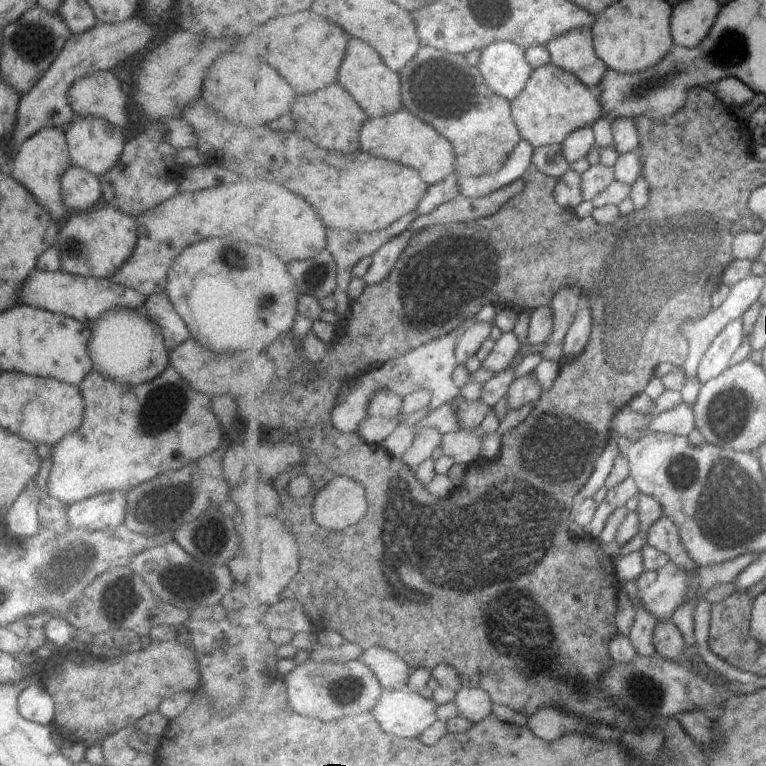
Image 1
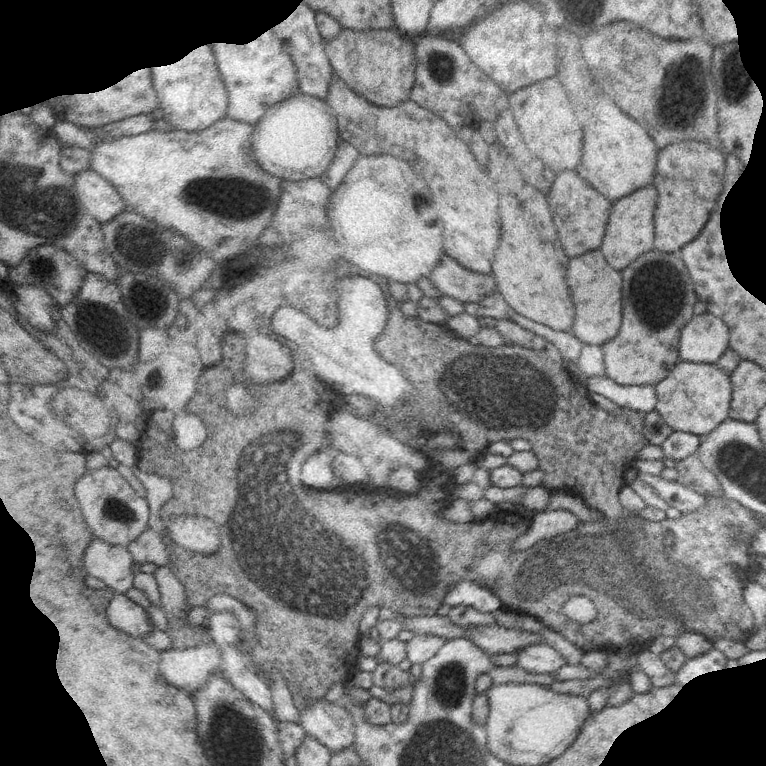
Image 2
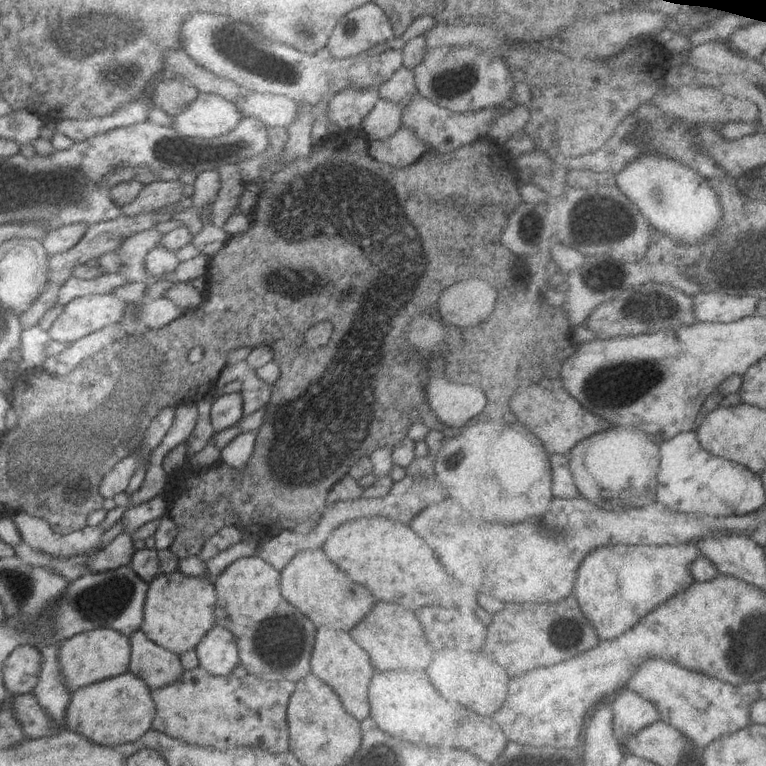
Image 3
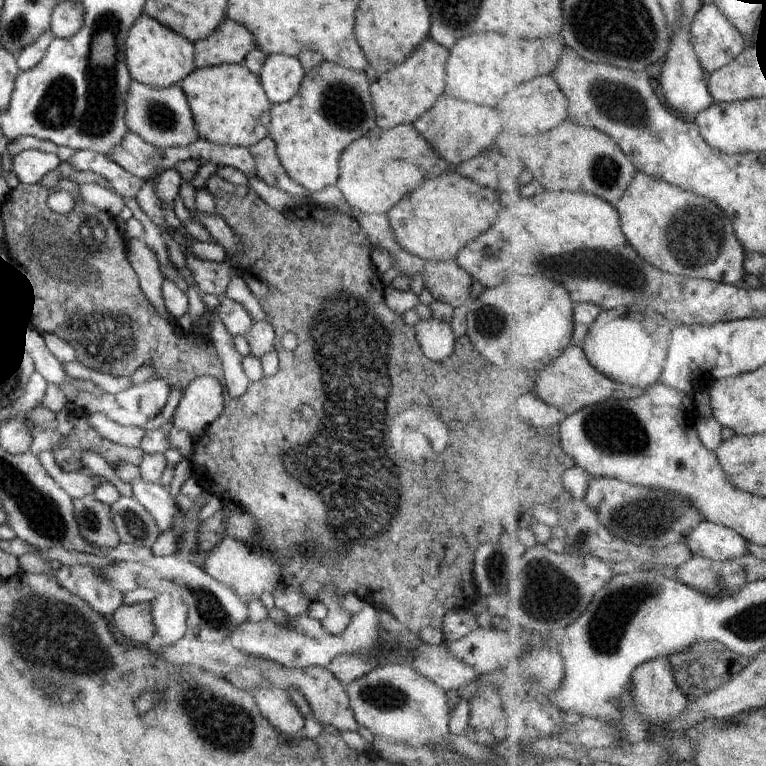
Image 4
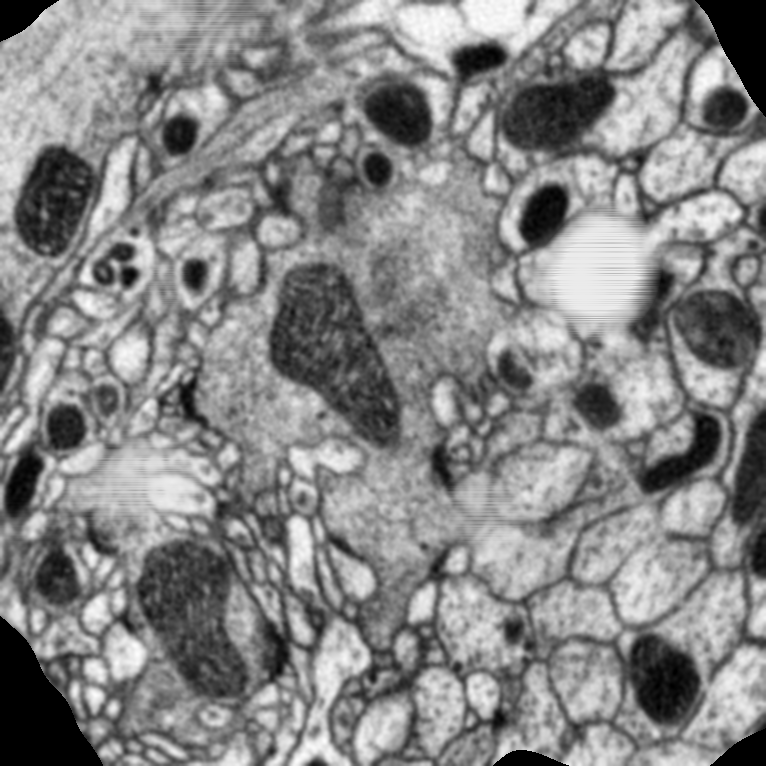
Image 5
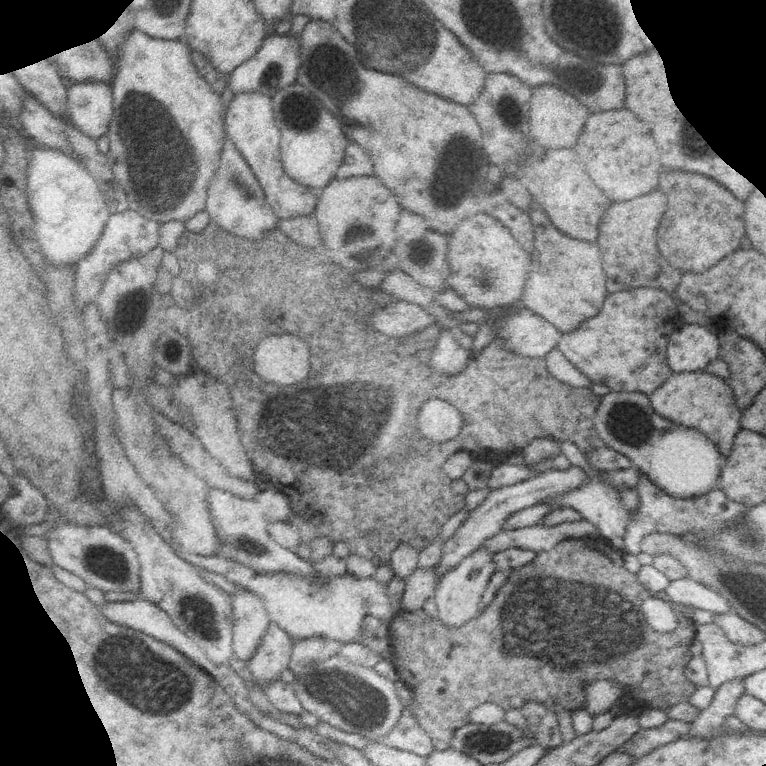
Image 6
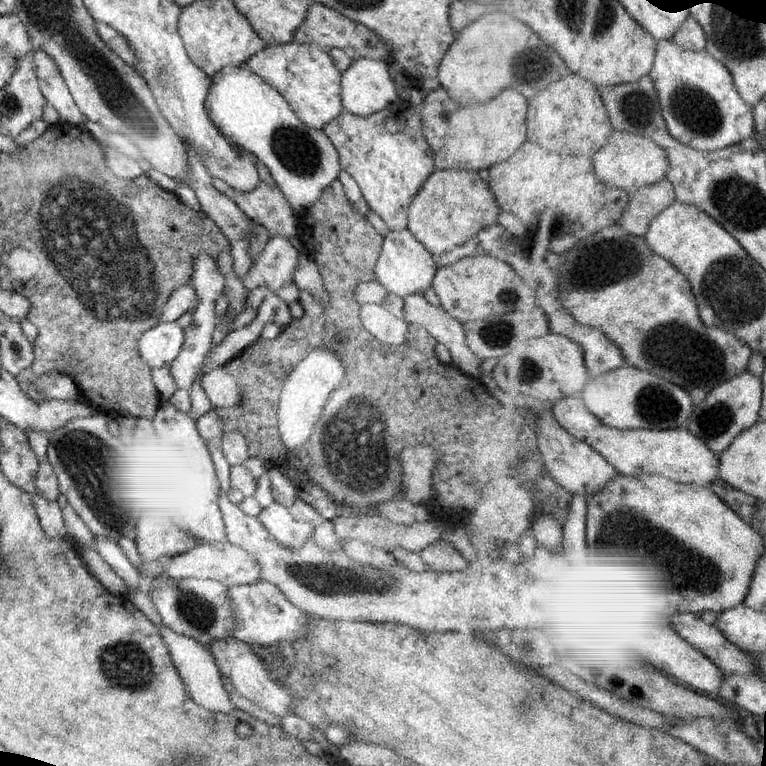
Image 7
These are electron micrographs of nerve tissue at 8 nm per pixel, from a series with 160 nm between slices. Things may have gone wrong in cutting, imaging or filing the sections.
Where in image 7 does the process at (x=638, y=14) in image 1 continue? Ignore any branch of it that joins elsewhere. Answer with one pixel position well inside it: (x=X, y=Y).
(x=213, y=34)

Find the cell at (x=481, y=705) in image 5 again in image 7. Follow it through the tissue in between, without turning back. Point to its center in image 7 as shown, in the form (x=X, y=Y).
(x=366, y=86)

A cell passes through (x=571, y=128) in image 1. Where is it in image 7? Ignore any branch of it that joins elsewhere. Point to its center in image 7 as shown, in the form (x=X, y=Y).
(x=302, y=75)

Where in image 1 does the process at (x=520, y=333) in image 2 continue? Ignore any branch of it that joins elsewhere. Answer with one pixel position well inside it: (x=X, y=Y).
(x=462, y=210)

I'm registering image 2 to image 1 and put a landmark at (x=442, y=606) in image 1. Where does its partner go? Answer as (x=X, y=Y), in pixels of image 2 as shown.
(x=221, y=549)

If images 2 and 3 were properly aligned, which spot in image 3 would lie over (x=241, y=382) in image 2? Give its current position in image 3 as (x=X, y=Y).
(x=466, y=281)

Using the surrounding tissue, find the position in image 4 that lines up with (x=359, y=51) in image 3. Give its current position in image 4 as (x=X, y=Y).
(x=292, y=710)

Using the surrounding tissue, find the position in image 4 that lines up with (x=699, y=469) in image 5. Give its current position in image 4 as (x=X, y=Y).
(x=567, y=136)

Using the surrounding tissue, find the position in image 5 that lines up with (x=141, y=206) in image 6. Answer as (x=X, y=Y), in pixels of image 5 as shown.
(x=509, y=104)

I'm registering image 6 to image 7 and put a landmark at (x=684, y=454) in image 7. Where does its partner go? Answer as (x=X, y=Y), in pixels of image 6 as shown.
(x=249, y=99)

